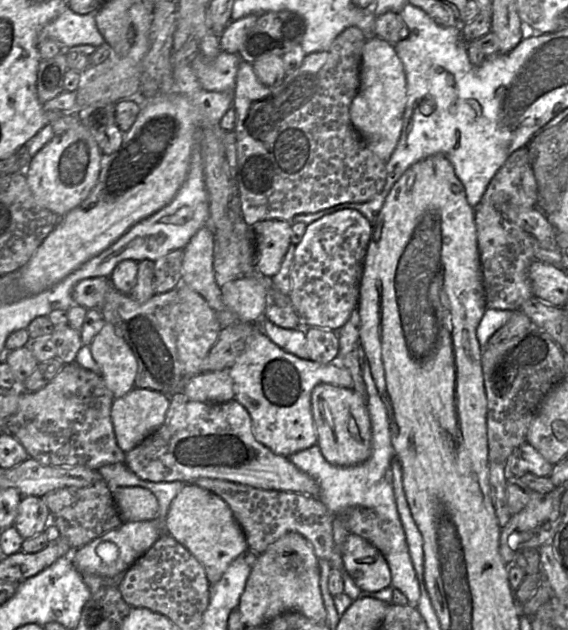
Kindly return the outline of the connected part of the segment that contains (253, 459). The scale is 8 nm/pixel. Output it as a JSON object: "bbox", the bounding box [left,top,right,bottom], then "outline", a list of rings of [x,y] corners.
{"bbox":[124,392,319,497],"outline":[[[183,392],[173,393],[169,400],[163,424],[125,455],[124,464],[139,478],[184,483],[213,478],[317,497],[319,486],[311,476],[255,439],[250,415],[238,401],[204,403],[189,399]]]}

